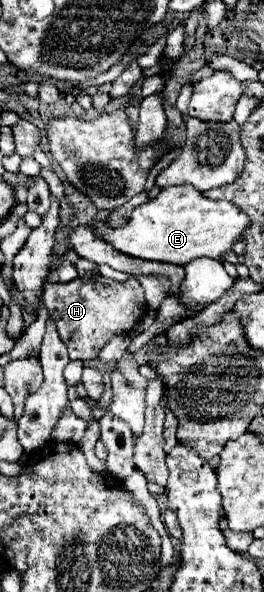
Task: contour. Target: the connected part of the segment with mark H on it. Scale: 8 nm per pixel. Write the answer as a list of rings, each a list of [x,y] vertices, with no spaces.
[[[94,274],[90,280],[76,278],[66,284],[44,284],[44,304],[48,312],[56,318],[58,334],[68,348],[70,360],[96,360],[100,350],[110,342],[116,334],[130,334],[146,314],[144,288],[138,278],[128,278],[124,282],[116,282],[112,278],[104,278]]]

